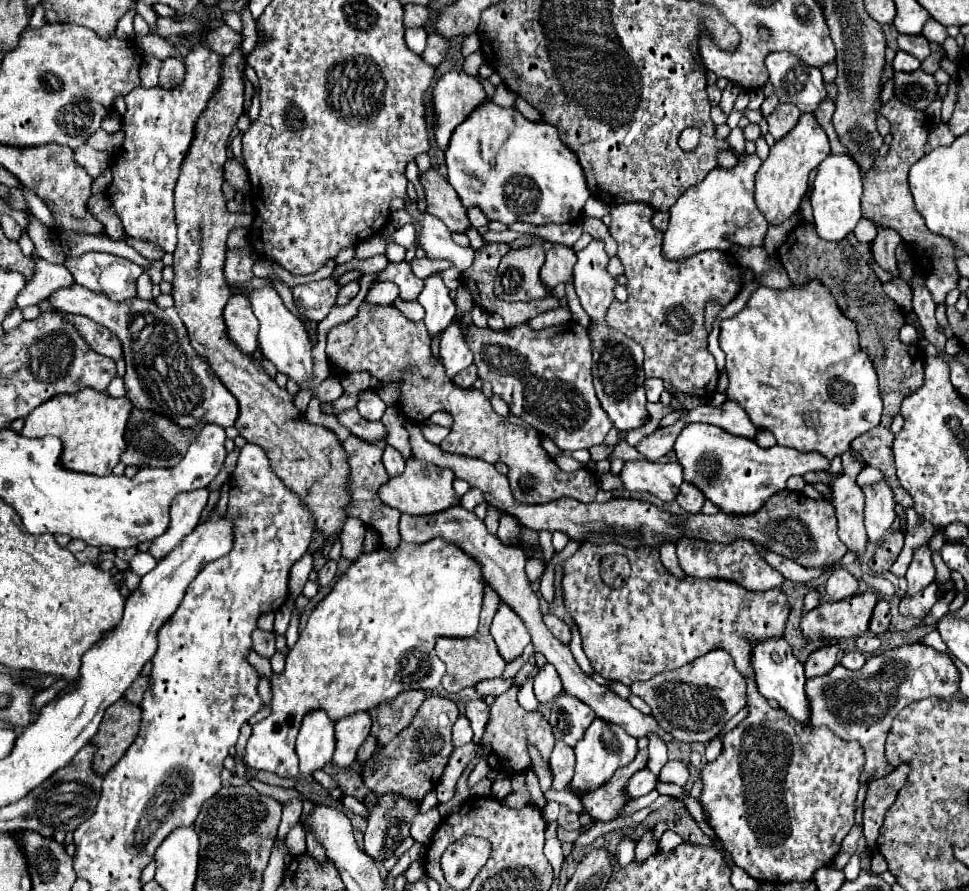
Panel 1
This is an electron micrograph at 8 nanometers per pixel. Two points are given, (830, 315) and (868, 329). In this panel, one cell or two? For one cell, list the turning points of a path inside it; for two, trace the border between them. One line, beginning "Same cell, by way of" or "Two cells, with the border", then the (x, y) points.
Two cells, with the border (827, 288), (835, 298), (836, 306), (839, 306), (839, 309), (856, 325), (859, 334), (859, 345), (870, 357)

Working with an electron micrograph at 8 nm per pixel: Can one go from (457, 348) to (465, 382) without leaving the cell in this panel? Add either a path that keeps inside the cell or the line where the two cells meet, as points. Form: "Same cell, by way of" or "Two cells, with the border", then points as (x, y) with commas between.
Two cells, with the border (452, 380), (459, 373), (462, 373), (468, 366), (471, 366), (473, 364)

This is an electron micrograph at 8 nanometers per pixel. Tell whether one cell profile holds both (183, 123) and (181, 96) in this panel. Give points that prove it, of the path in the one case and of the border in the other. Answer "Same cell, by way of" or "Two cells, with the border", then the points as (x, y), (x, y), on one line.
Same cell, by way of (180, 111)

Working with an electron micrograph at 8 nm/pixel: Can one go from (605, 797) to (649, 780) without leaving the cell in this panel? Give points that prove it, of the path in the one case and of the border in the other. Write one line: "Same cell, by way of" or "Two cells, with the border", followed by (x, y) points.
Two cells, with the border (628, 800), (626, 798), (626, 795), (624, 794), (624, 788), (626, 787), (627, 781), (637, 771), (646, 768)

